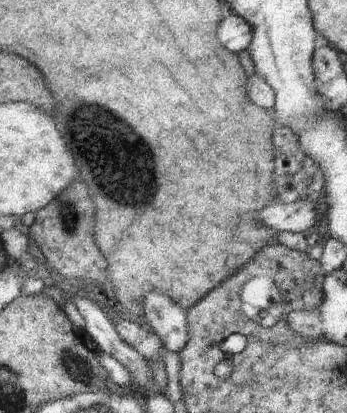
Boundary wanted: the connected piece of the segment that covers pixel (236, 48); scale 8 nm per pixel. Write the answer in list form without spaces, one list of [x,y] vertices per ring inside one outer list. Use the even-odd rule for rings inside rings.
[[[229,16],[223,20],[221,28],[219,28],[219,40],[221,44],[225,44],[225,48],[233,50],[233,52],[243,52],[248,50],[254,39],[254,30],[252,24],[245,20],[245,17]]]

